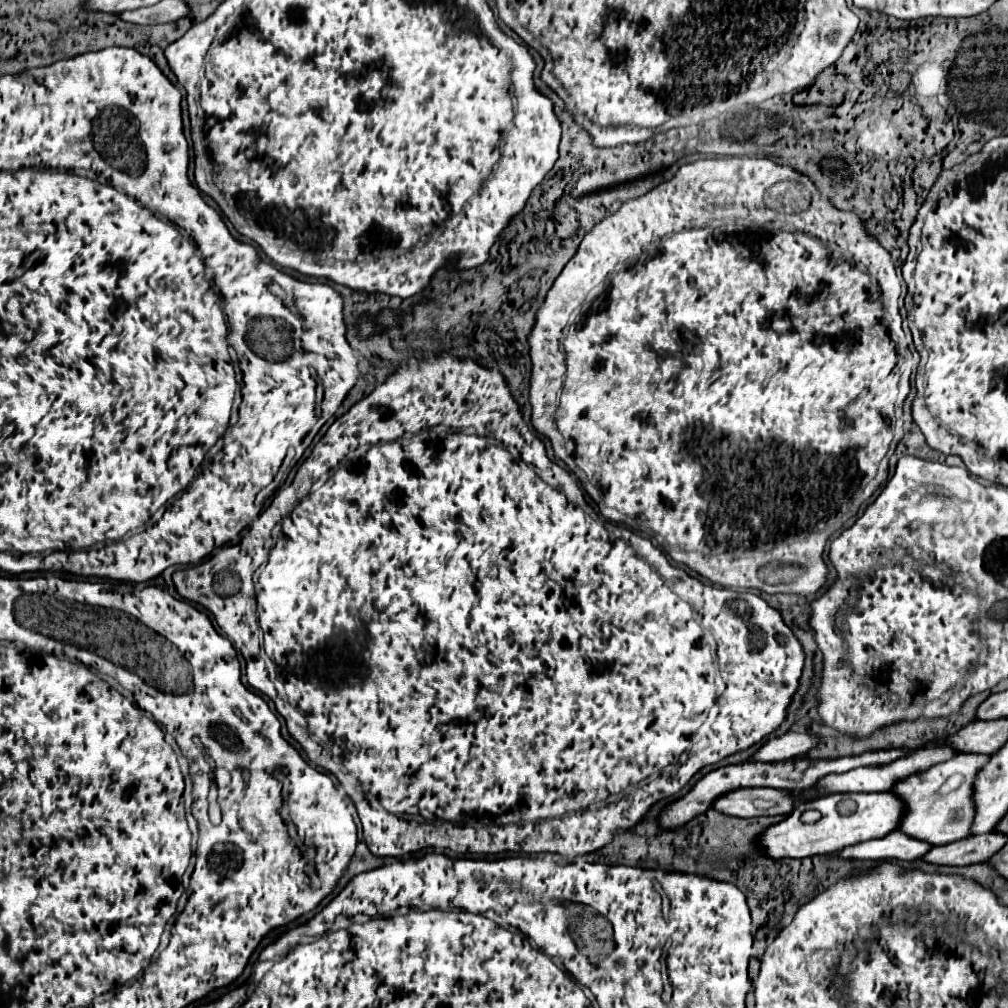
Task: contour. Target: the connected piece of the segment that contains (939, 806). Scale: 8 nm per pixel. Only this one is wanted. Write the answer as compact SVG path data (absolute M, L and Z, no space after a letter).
M958 754L958 758L952 758L950 762L934 766L934 770L926 770L926 774L916 774L910 778L910 782L902 782L902 786L894 786L892 792L898 792L902 796L902 802L910 806L906 822L902 822L898 830L932 842L934 846L968 838L972 834L972 824L976 818L976 774L988 764L988 760L988 754Z

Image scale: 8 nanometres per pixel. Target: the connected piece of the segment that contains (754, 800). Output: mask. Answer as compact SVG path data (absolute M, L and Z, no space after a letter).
M740 788L734 792L726 792L712 802L712 808L726 816L776 816L790 814L794 804L790 802L790 794L786 790L776 788Z

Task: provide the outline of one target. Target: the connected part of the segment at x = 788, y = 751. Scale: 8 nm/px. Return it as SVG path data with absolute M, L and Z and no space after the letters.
M786 732L786 734L778 736L778 738L772 738L772 740L764 742L752 754L752 760L754 762L790 760L790 758L794 758L794 754L806 754L806 750L810 750L810 746L814 746L814 742L818 742L818 738L806 736L806 734Z

